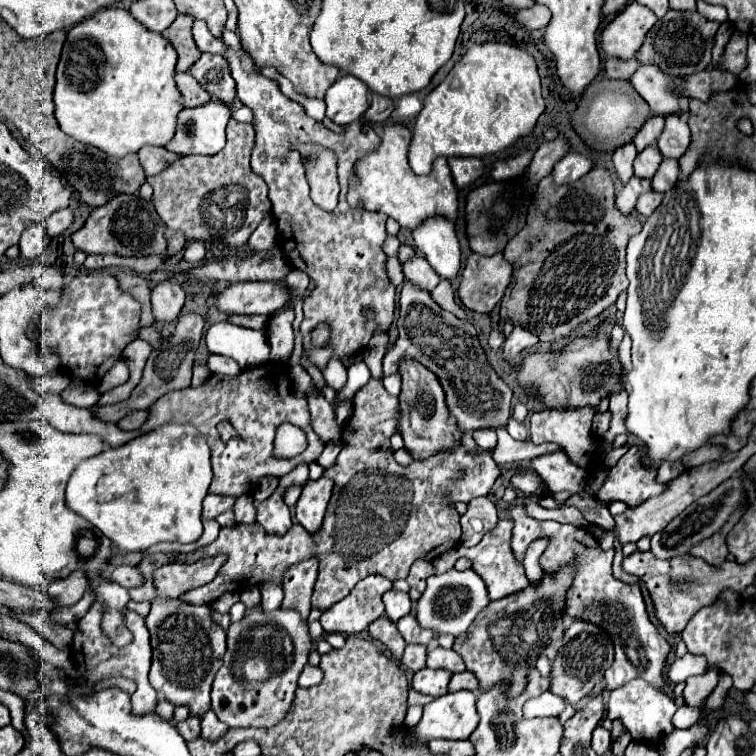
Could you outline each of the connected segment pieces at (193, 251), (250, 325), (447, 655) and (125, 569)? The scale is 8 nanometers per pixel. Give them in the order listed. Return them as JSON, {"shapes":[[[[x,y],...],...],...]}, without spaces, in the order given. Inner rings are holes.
{"shapes":[[[[194,241],[184,250],[183,260],[189,263],[198,263],[204,259],[206,247],[202,241]],[[191,246],[190,250],[189,247]],[[189,251],[189,254],[188,254]]],[[[228,315],[228,323],[246,329],[264,329],[266,321],[268,321],[266,315]]],[[[442,647],[428,651],[428,663],[426,665],[434,667],[434,669],[448,669],[452,673],[460,673],[466,669],[462,657],[454,649],[442,649]]],[[[120,565],[120,567],[114,567],[110,573],[108,573],[108,579],[112,583],[120,583],[122,587],[130,589],[130,587],[140,587],[142,583],[142,575],[138,571],[138,567],[130,567],[130,565]]]]}

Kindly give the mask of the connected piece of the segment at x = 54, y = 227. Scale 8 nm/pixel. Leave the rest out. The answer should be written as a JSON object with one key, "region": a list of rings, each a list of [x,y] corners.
{"region":[[[64,209],[64,211],[56,211],[56,213],[52,213],[52,215],[48,217],[48,221],[46,221],[46,225],[48,225],[48,235],[54,237],[54,235],[64,233],[64,231],[68,229],[68,225],[72,223],[72,219],[74,219],[74,215],[72,215],[70,209]]]}

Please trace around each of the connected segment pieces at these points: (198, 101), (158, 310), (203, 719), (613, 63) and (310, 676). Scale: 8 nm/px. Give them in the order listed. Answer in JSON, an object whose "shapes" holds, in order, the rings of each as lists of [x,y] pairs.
{"shapes":[[[[188,71],[176,75],[176,85],[178,85],[178,91],[182,91],[182,105],[184,107],[200,107],[202,103],[210,101],[208,91],[204,91],[200,87],[200,83]]],[[[160,281],[152,289],[152,309],[156,315],[156,321],[168,323],[178,319],[178,313],[184,305],[184,291],[178,283],[172,281]]],[[[208,709],[204,715],[200,715],[200,727],[202,727],[200,735],[204,735],[204,739],[210,739],[210,741],[216,741],[218,737],[222,737],[228,731],[228,727],[218,721],[218,717],[214,715],[212,709]]],[[[606,57],[604,61],[604,71],[610,79],[628,79],[638,67],[638,61],[634,59],[612,59]]],[[[306,665],[302,675],[300,675],[300,681],[298,685],[300,687],[312,687],[312,685],[318,685],[322,681],[322,669],[320,667],[312,667],[312,665]]]]}

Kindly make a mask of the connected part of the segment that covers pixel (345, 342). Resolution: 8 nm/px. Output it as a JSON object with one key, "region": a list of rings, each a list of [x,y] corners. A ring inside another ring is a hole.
{"region":[[[226,51],[230,63],[232,79],[236,81],[238,99],[254,113],[254,147],[252,147],[252,171],[258,173],[270,187],[272,213],[278,225],[278,247],[288,251],[290,263],[296,269],[306,271],[306,275],[316,283],[310,295],[304,299],[304,321],[300,325],[304,337],[304,349],[318,369],[324,369],[330,357],[342,359],[354,351],[364,351],[376,327],[388,329],[394,319],[394,285],[388,281],[384,263],[386,255],[382,243],[386,239],[386,215],[366,213],[352,209],[346,201],[348,181],[356,159],[374,151],[380,137],[366,121],[352,121],[346,125],[342,135],[332,133],[322,123],[310,119],[304,109],[282,95],[276,81],[256,73],[246,71],[236,53]],[[296,143],[318,143],[332,149],[338,155],[338,181],[340,181],[340,201],[334,211],[324,211],[312,203],[310,186],[306,178],[303,156],[292,149]],[[364,309],[372,309],[376,319],[366,319]],[[318,323],[330,325],[328,347],[314,347],[310,333]]]}

